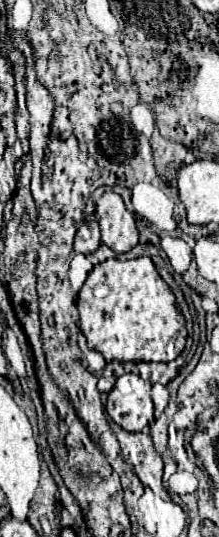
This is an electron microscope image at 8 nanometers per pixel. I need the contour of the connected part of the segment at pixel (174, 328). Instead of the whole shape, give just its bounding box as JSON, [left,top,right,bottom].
[77,258,187,362]

